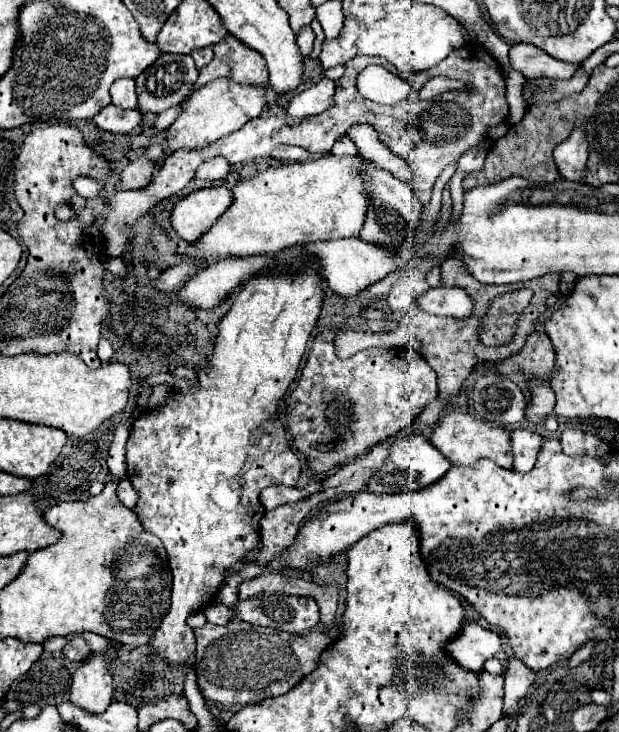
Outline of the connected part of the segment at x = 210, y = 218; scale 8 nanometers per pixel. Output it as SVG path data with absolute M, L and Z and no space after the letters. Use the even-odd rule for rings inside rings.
M226 187L196 189L174 203L170 211L172 229L180 239L194 243L216 223L216 219L230 207L230 203L232 193Z

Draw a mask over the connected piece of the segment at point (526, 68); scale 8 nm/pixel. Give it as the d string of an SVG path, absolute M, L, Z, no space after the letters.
M518 43L510 47L510 65L520 71L526 79L570 79L578 65L570 65L564 61L558 61L544 53L538 47L532 47L528 43Z

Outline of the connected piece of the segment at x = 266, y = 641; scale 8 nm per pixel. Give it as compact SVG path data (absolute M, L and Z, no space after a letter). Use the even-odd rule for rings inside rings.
M230 621L228 625L212 625L206 623L200 629L194 629L196 635L196 685L206 701L222 703L222 705L252 705L262 699L284 695L294 685L298 685L310 671L316 669L320 653L332 643L332 639L324 631L312 631L308 635L290 635L284 631L276 631L272 627L252 627L242 621Z

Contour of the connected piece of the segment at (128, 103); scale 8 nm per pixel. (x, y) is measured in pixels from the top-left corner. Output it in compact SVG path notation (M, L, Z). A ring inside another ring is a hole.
M118 79L110 87L112 103L122 109L136 109L136 83L134 79Z

